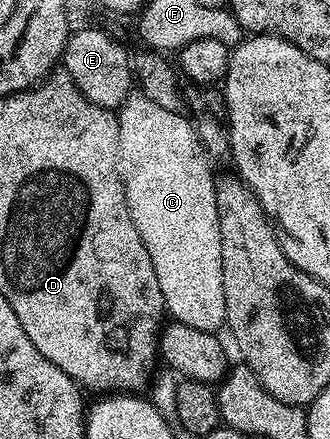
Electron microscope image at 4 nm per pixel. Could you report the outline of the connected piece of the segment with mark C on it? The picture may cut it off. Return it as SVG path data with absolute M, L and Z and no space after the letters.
M142 91L132 92L131 96L119 106L119 174L123 177L125 199L129 207L129 215L137 227L137 235L141 235L141 243L145 243L145 251L149 251L149 259L153 259L153 271L157 274L157 284L161 287L161 295L165 299L165 307L172 322L197 327L201 331L215 333L224 328L227 316L225 315L225 283L221 283L221 227L217 215L217 195L215 194L216 174L211 174L213 162L207 157L201 142L198 139L196 126L186 121L183 113L165 111L158 103L153 103Z

